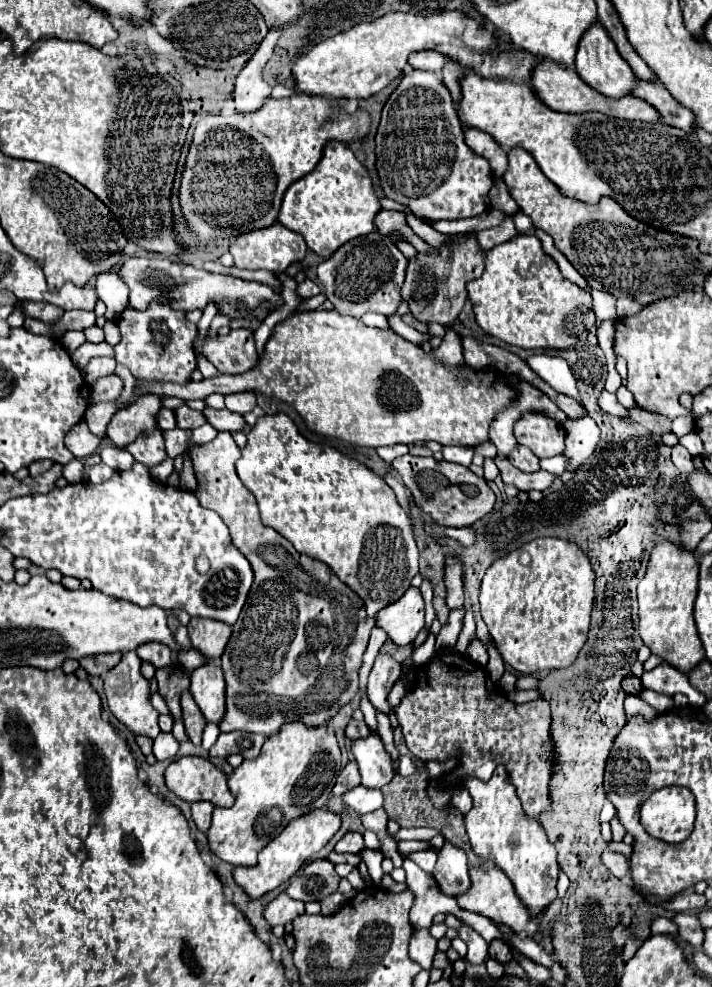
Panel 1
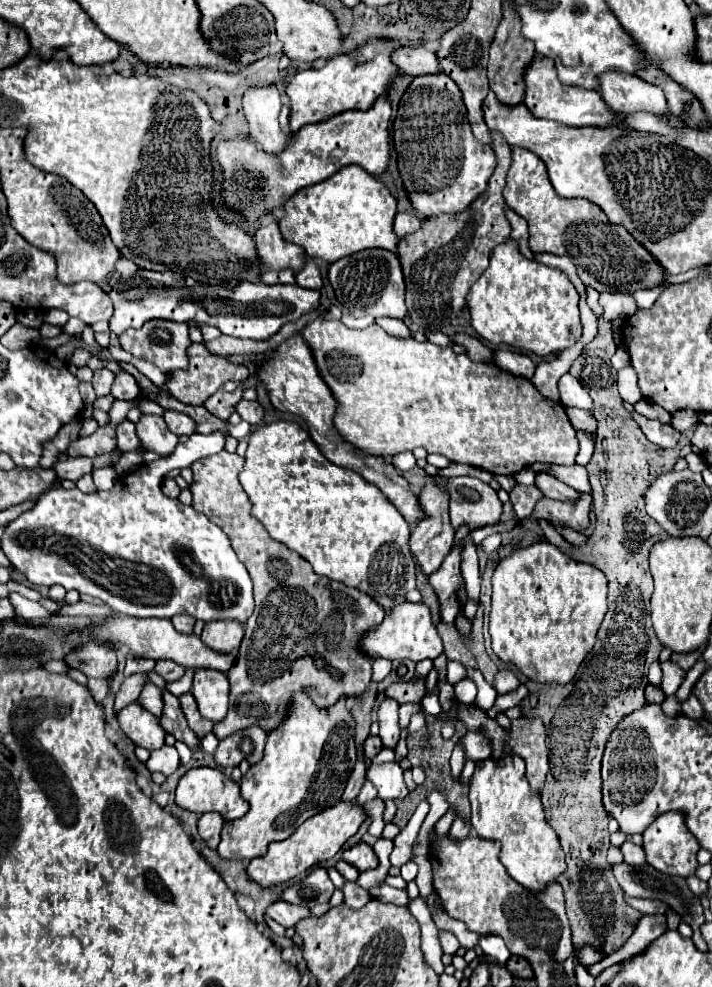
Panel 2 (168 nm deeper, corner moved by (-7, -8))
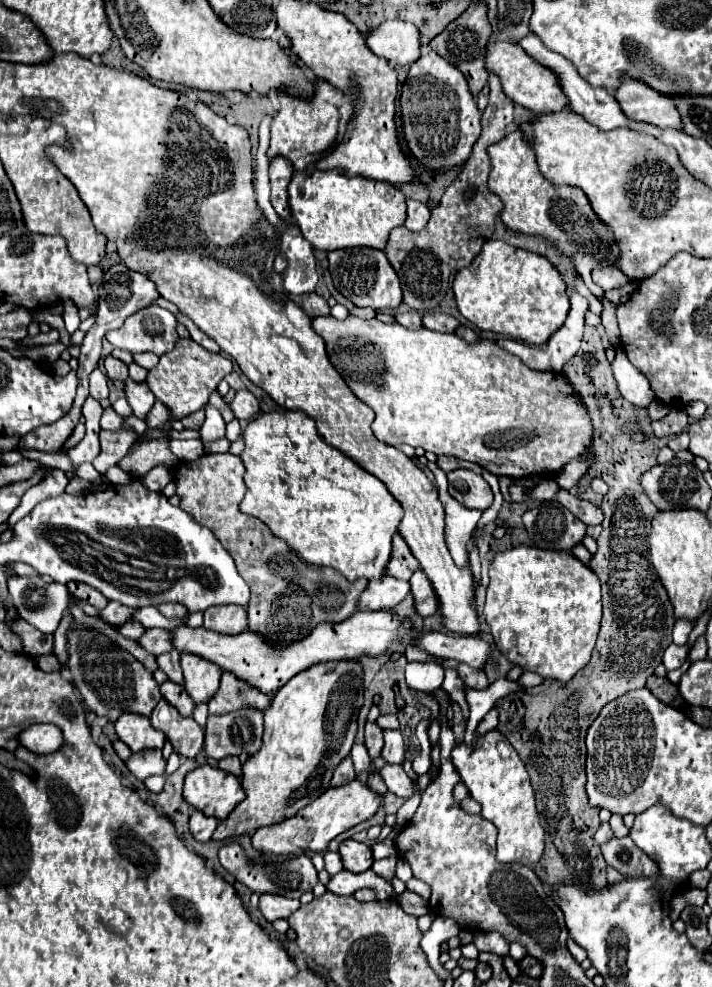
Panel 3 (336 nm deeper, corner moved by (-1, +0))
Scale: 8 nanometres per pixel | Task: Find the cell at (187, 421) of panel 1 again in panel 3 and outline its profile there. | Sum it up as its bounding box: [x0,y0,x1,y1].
[147,401,173,429]

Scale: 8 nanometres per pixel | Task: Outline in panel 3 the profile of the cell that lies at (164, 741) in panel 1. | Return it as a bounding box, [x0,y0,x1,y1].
[125,749,167,779]

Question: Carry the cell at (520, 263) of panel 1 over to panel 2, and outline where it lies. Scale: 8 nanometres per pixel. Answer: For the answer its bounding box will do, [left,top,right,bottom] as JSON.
[467,241,581,357]

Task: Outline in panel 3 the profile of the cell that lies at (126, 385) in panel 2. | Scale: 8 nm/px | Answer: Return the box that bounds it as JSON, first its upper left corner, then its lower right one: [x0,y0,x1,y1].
[103,355,127,381]

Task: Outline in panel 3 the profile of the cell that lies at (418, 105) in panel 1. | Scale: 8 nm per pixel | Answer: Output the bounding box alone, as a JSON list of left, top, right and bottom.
[401,51,481,173]

